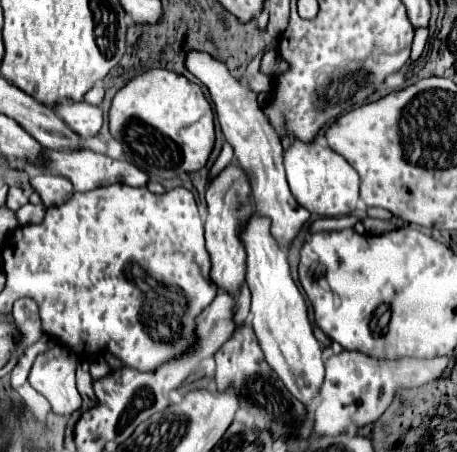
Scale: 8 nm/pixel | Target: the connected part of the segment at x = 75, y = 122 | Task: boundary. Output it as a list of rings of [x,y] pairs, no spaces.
[[[69,98],[59,100],[53,110],[65,120],[71,130],[75,130],[81,138],[95,136],[103,124],[103,114],[97,106],[85,102],[71,102]]]

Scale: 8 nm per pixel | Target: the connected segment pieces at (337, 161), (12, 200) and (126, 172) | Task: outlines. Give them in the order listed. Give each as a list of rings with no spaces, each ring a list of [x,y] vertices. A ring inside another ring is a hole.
[[[291,138],[291,144],[283,156],[283,164],[295,200],[301,206],[305,206],[311,214],[345,216],[357,208],[359,174],[349,162],[345,162],[345,158],[341,158],[341,154],[337,154],[329,146],[319,146],[317,142],[301,142],[299,138]]]
[[[11,186],[13,187],[13,191],[18,191],[15,192],[14,194],[9,194],[7,198],[7,208],[17,211],[20,207],[24,206],[29,202],[28,197],[24,194],[23,190],[19,187],[16,186]],[[21,191],[21,192],[20,192]]]
[[[77,150],[77,154],[57,154],[57,152],[49,152],[49,166],[41,168],[43,172],[51,172],[51,174],[61,174],[65,178],[69,178],[73,182],[73,188],[77,192],[87,192],[87,190],[95,190],[101,186],[109,186],[115,182],[127,184],[127,186],[147,186],[149,176],[139,170],[135,164],[123,162],[123,160],[113,160],[107,158],[103,154],[97,154],[93,150]]]

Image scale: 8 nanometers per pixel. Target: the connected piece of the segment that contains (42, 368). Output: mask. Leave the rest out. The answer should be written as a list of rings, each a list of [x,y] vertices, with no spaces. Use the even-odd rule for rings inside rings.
[[[61,344],[35,358],[29,382],[49,400],[55,414],[71,416],[81,408],[81,396],[75,388],[75,366],[75,352]]]

